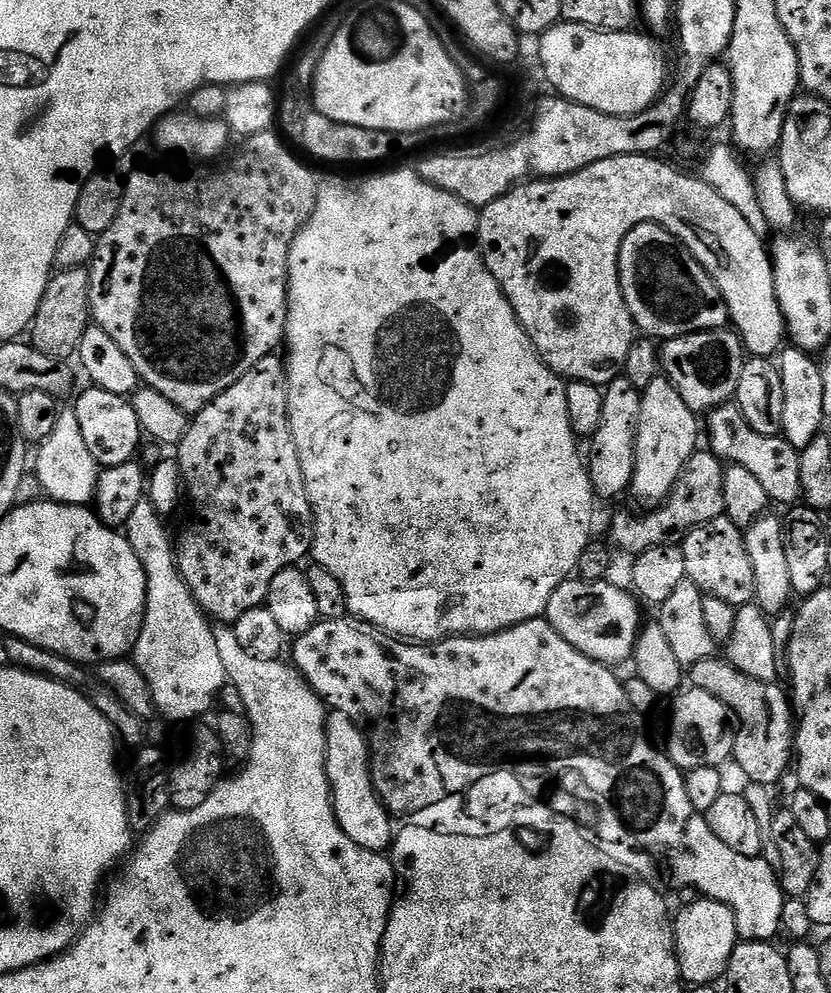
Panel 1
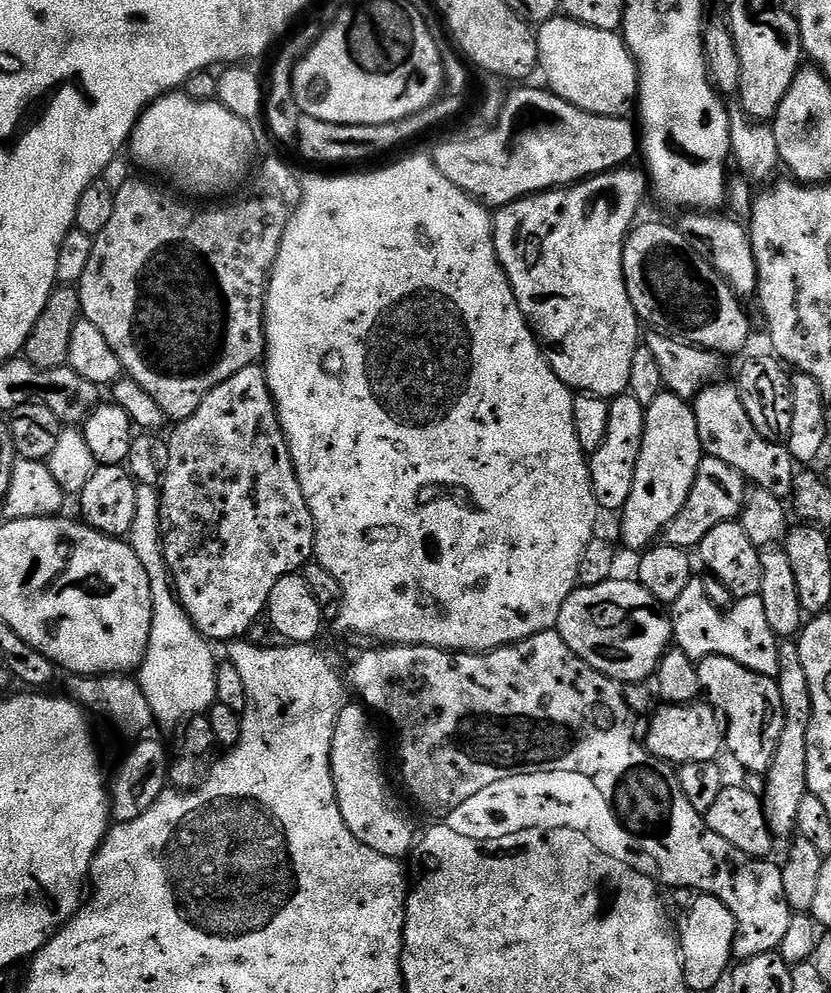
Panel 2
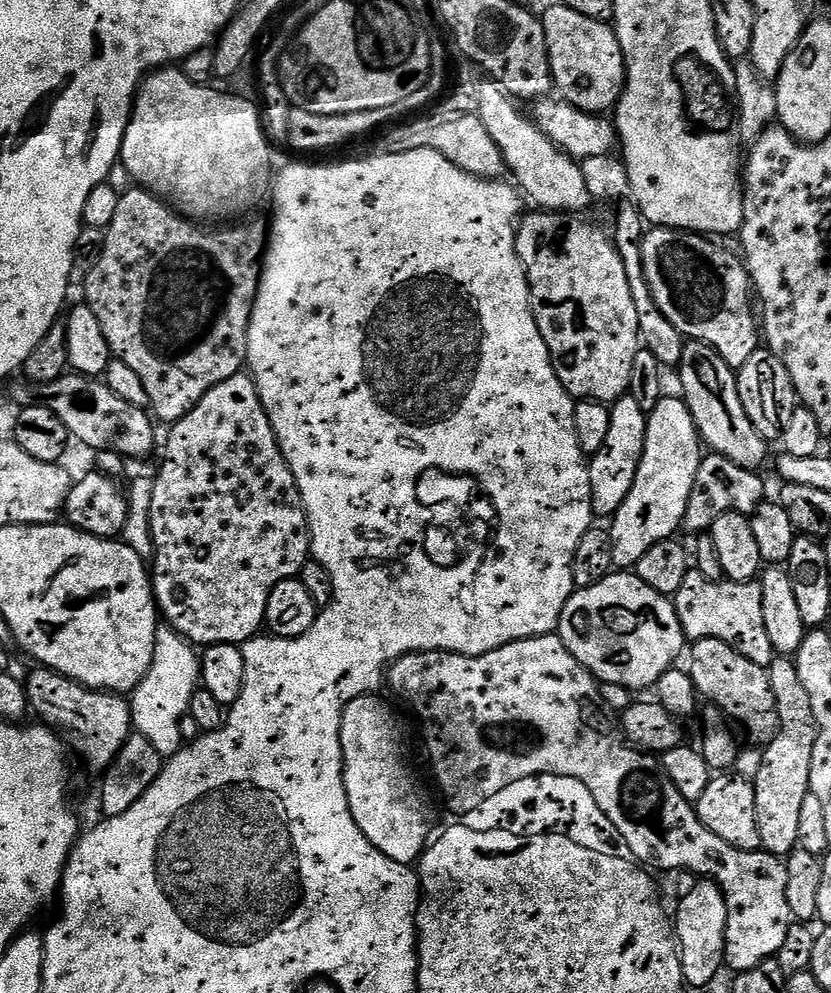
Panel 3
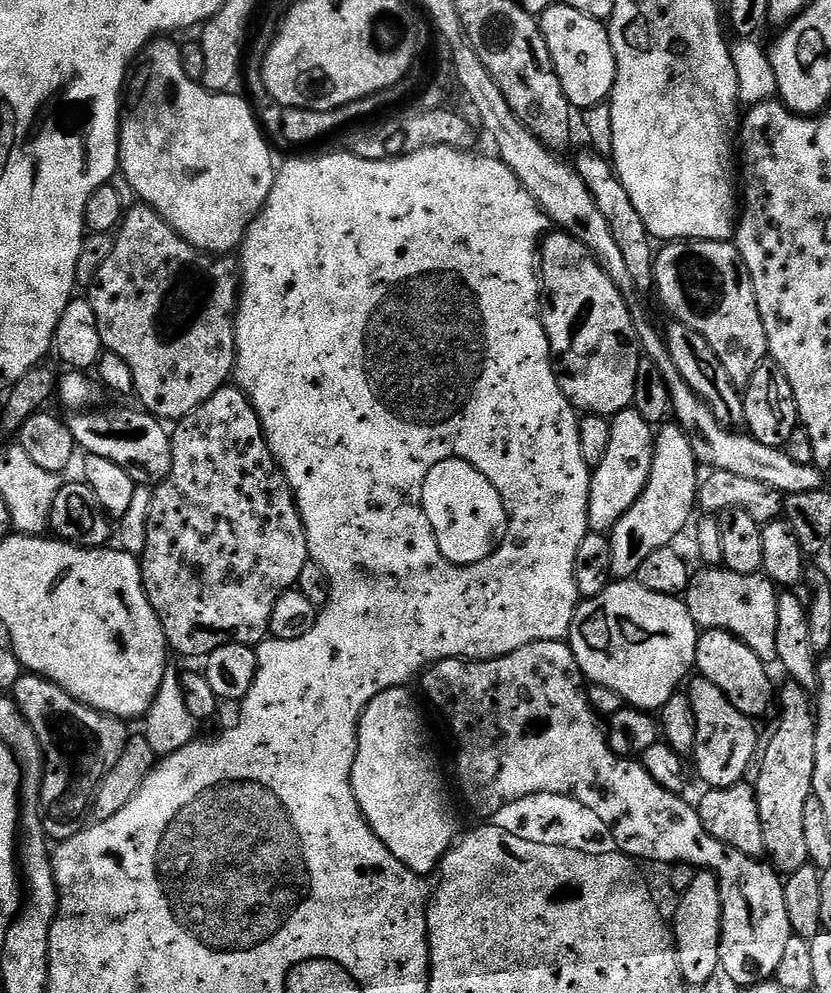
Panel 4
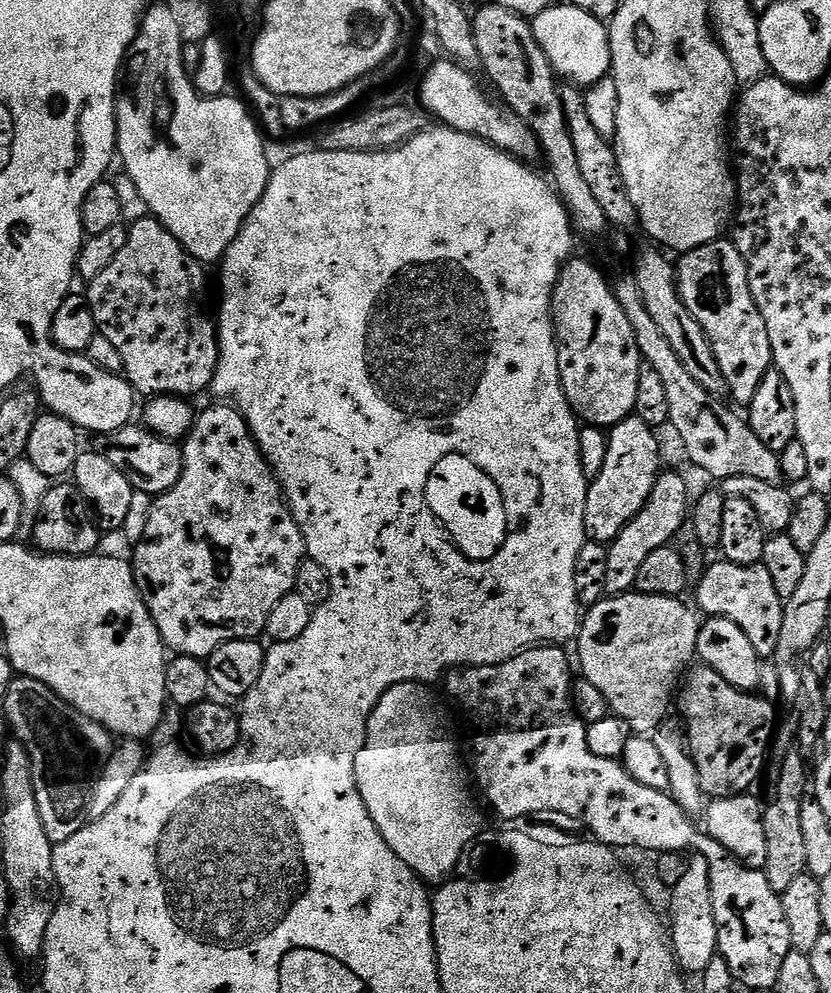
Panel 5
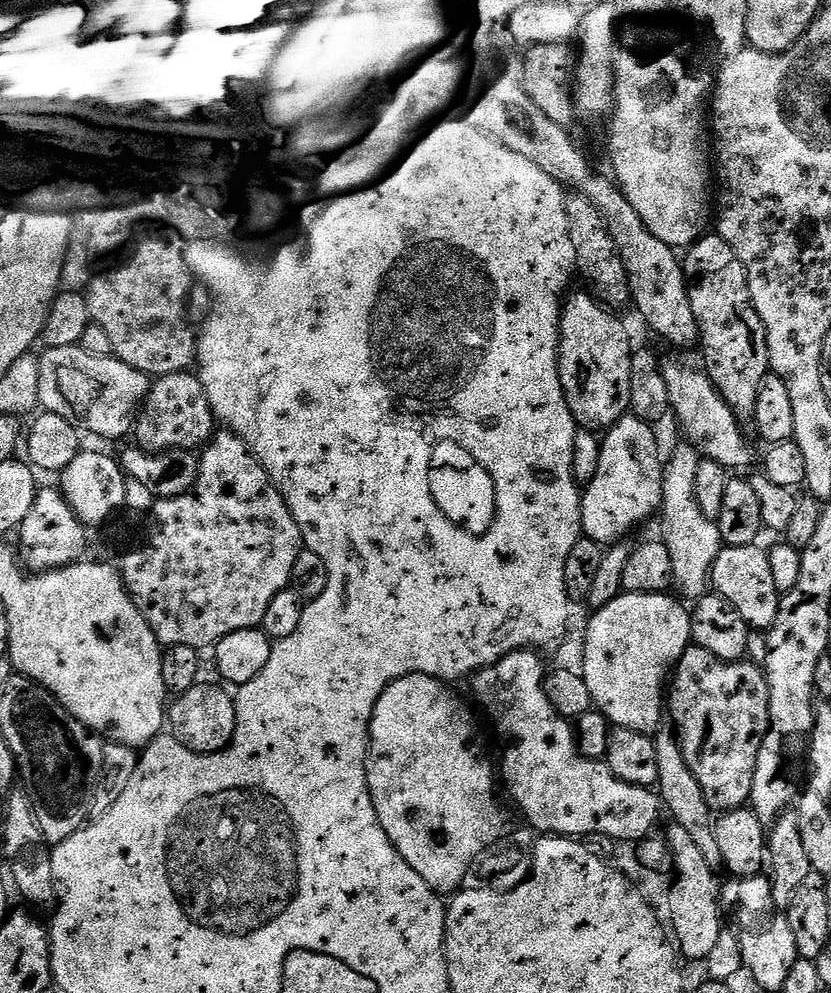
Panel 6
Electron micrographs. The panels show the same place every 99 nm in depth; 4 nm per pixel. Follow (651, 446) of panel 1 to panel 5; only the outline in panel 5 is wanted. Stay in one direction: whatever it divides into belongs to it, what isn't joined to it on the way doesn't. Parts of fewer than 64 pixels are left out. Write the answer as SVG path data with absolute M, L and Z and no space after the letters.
M661 471L654 482L654 490L650 490L650 498L642 506L642 510L629 524L617 534L616 539L607 545L608 561L606 562L606 593L618 596L635 589L638 570L642 562L646 562L654 550L669 547L672 540L680 532L680 527L690 516L688 502L688 484L676 472Z

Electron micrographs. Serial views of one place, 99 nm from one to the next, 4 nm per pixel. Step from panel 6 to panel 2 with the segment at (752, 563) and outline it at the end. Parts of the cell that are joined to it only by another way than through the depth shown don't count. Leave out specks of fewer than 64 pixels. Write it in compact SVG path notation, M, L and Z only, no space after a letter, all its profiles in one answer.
M694 578L670 606L670 619L675 647L692 660L698 661L707 656L725 656L754 670L754 674L773 678L778 674L778 650L781 641L776 632L770 630L770 621L766 618L760 595L736 600L725 609L719 608L706 596L702 579Z

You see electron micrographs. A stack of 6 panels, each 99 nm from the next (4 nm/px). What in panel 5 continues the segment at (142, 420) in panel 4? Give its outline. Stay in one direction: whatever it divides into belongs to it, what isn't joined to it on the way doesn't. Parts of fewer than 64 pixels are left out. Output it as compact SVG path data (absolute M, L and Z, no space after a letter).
M129 422L125 428L120 428L116 432L97 435L95 440L94 451L102 454L102 458L106 458L106 462L118 466L118 470L122 470L122 474L126 474L126 478L137 492L144 492L155 498L163 492L169 492L178 482L178 478L182 478L183 447L179 443L160 439L139 423Z

